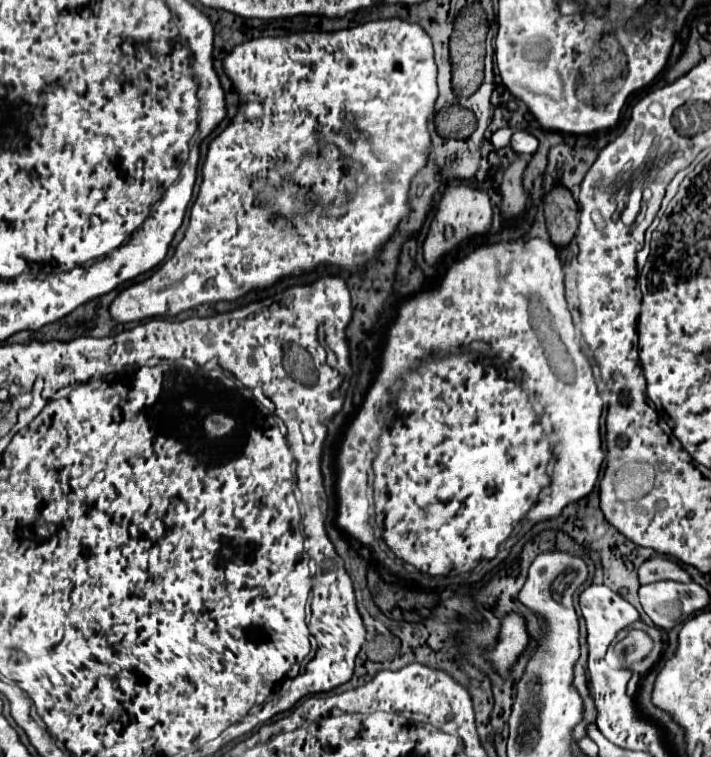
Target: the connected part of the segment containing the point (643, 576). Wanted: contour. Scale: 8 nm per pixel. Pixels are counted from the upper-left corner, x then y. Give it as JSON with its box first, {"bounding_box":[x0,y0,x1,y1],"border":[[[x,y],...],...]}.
{"bounding_box":[638,557,692,585],"border":[[[662,557],[644,561],[638,569],[638,579],[642,585],[662,581],[662,579],[672,579],[678,583],[690,583],[692,581],[690,575],[678,563],[674,563],[670,559],[662,559]]]}

